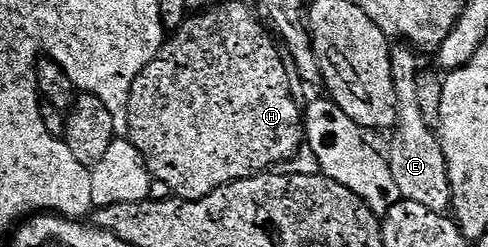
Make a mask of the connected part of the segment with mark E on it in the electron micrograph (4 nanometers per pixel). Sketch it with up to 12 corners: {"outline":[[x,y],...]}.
{"outline":[[392,49],[396,124],[387,149],[404,201],[452,205],[441,141],[419,109],[421,64]]}

